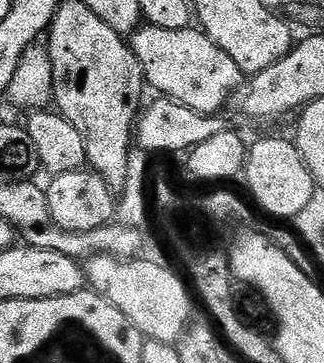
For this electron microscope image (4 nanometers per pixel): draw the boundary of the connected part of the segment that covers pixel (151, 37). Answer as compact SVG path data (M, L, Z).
M143 24L130 35L129 45L141 64L146 85L150 89L152 86L156 95L172 98L174 102L185 104L185 108L193 108L202 114L218 115L219 109L230 100L231 93L233 98L236 91L244 85L245 76L241 68L237 68L237 64L233 64L233 60L225 56L225 52L221 52L221 48L217 48L217 44L213 44L213 40L209 40L209 36L204 34L202 29L170 30Z

